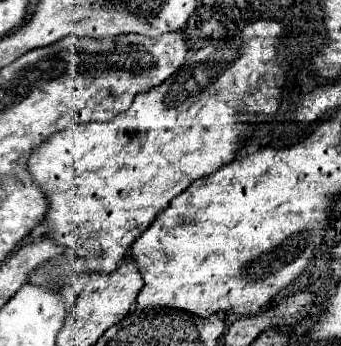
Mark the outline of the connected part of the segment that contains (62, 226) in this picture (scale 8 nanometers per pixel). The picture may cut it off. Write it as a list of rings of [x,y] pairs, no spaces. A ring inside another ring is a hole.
[[[261,19],[249,23],[239,37],[209,41],[205,47],[195,51],[193,57],[185,59],[185,65],[165,83],[139,93],[133,105],[119,113],[113,121],[75,125],[41,143],[27,159],[27,171],[31,171],[31,177],[49,201],[43,219],[43,225],[47,227],[45,237],[63,245],[65,251],[31,271],[27,281],[47,283],[47,287],[61,289],[79,273],[115,271],[127,255],[131,243],[153,223],[159,211],[167,209],[173,197],[183,193],[195,179],[207,177],[221,165],[227,165],[235,157],[241,137],[255,129],[249,123],[237,123],[239,115],[271,115],[279,107],[285,73],[289,61],[293,59],[293,55],[287,57],[277,53],[277,39],[281,39],[283,29],[283,23]],[[79,259],[85,261],[85,269],[89,271],[79,271]]]

